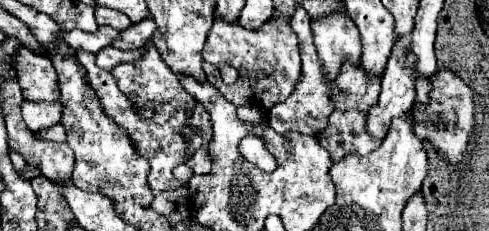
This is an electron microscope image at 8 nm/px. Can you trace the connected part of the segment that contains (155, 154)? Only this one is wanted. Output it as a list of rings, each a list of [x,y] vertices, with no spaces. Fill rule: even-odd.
[[[78,52],[78,62],[88,70],[88,80],[90,86],[96,90],[96,96],[100,98],[100,104],[106,112],[108,118],[114,120],[114,124],[118,124],[132,140],[134,150],[148,160],[150,164],[150,172],[148,172],[148,184],[150,190],[154,194],[158,192],[168,192],[168,190],[176,190],[180,186],[186,186],[186,182],[180,182],[174,176],[174,168],[178,164],[186,164],[194,174],[208,174],[212,168],[212,158],[208,154],[208,144],[212,140],[212,124],[210,124],[210,114],[206,112],[206,108],[202,104],[196,104],[194,108],[174,108],[170,104],[158,104],[158,108],[154,108],[154,116],[152,118],[144,118],[140,114],[136,114],[134,106],[130,104],[130,100],[126,96],[122,96],[122,92],[118,90],[118,86],[114,84],[114,78],[110,76],[110,72],[96,68],[94,64],[94,54],[92,52]],[[182,128],[196,128],[196,132],[202,136],[202,148],[196,150],[190,160],[186,160],[186,150],[188,150],[188,140],[182,136]]]

